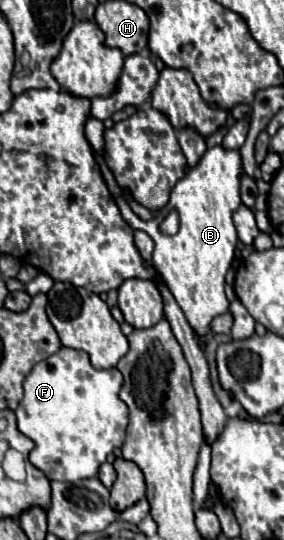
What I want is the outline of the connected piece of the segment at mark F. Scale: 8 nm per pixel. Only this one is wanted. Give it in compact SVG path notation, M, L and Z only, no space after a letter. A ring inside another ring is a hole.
M62 347L58 353L40 361L24 381L24 399L16 409L18 429L36 443L30 453L30 461L38 467L48 479L56 481L80 481L98 475L100 465L108 455L124 443L126 435L126 405L118 397L122 387L122 375L118 369L94 369L84 351Z

